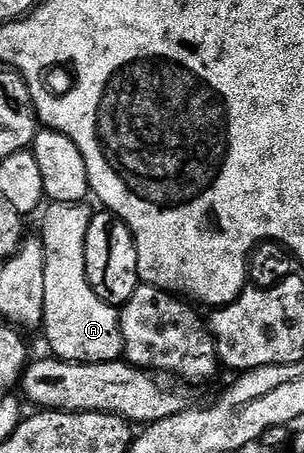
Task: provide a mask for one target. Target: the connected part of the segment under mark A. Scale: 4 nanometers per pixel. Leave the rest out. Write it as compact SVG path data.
M49 203L43 209L44 253L46 254L46 310L42 335L52 347L51 355L57 360L69 360L75 364L97 364L121 359L124 351L124 339L120 333L120 313L113 305L102 302L86 278L86 230L94 215L91 203L54 204Z

